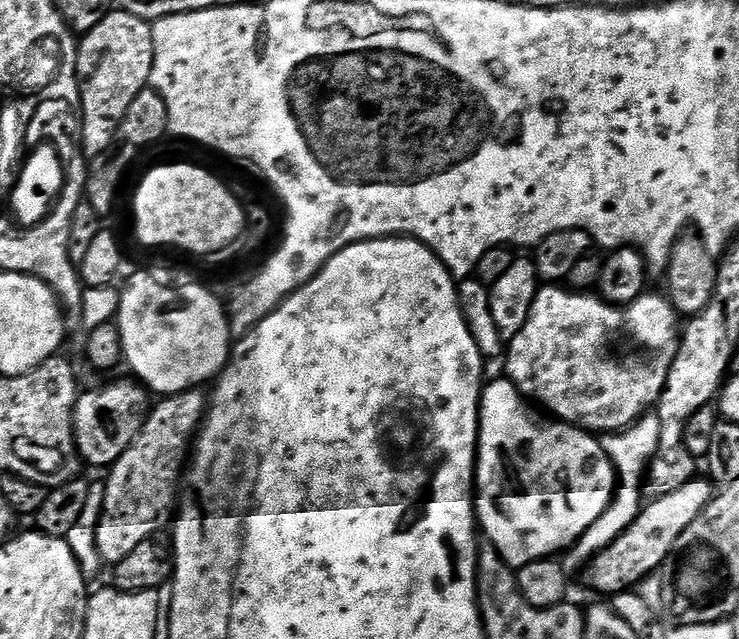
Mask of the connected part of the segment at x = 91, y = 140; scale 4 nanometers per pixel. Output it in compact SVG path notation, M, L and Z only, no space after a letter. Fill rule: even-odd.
M112 10L104 15L98 26L83 33L81 40L84 41L74 57L75 79L83 89L82 102L78 104L78 140L83 155L85 152L85 157L91 158L102 154L102 150L114 142L114 134L124 121L126 110L130 110L130 102L149 87L154 66L154 38L149 21L134 18L129 12ZM103 68L112 68L110 74L114 78L92 78Z

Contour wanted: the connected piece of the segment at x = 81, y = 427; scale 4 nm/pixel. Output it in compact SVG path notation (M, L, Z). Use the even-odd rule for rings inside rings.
M120 380L117 384L108 384L105 388L98 389L97 392L86 393L85 396L83 393L77 399L76 409L72 411L72 434L77 453L85 465L93 464L96 468L104 468L103 470L111 469L117 458L132 445L134 438L138 438L142 426L148 421L149 393L139 383L128 380Z

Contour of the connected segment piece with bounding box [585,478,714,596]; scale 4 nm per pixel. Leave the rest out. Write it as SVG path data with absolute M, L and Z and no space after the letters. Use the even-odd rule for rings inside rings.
M694 478L674 490L673 494L659 496L649 505L647 503L634 523L589 561L585 571L587 584L606 596L625 593L637 587L659 569L674 543L682 536L682 531L698 518L712 501L713 495L714 488L710 480Z

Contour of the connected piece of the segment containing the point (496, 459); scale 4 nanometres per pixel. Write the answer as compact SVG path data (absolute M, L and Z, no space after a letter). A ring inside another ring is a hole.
M501 378L493 384L492 381L485 383L480 396L480 435L476 453L476 518L483 539L485 536L489 540L495 553L513 570L522 569L535 560L555 557L572 547L598 518L602 518L618 487L617 473L595 435L563 422L543 424L532 417L531 410L511 380Z

